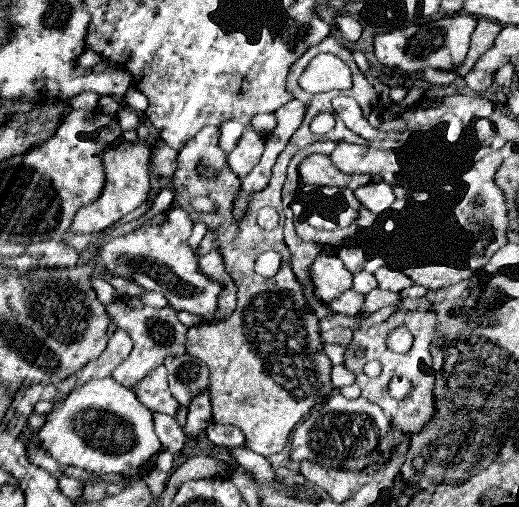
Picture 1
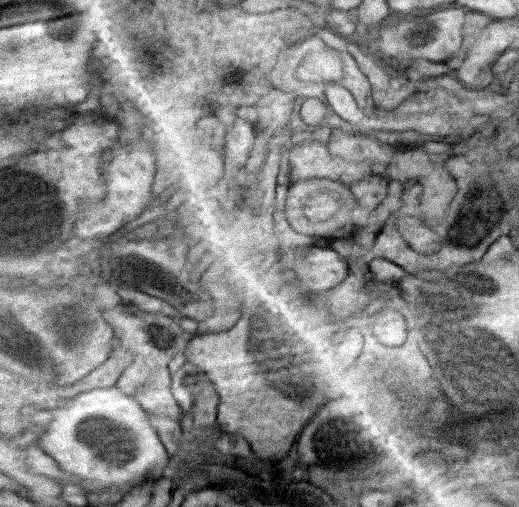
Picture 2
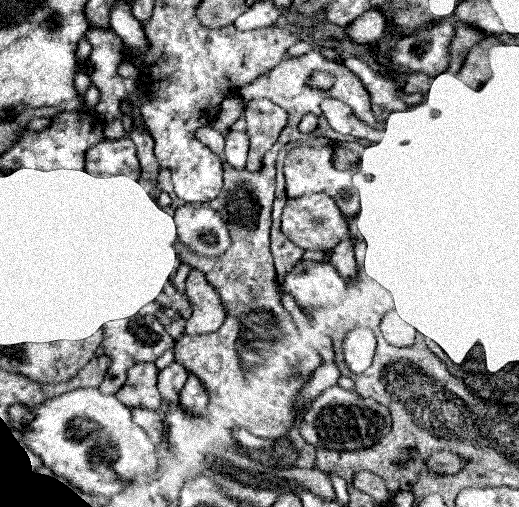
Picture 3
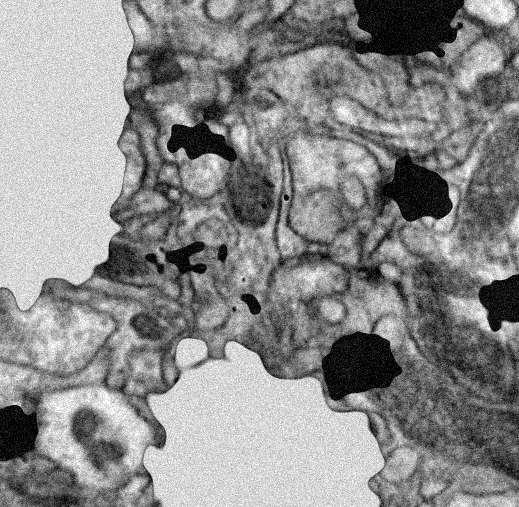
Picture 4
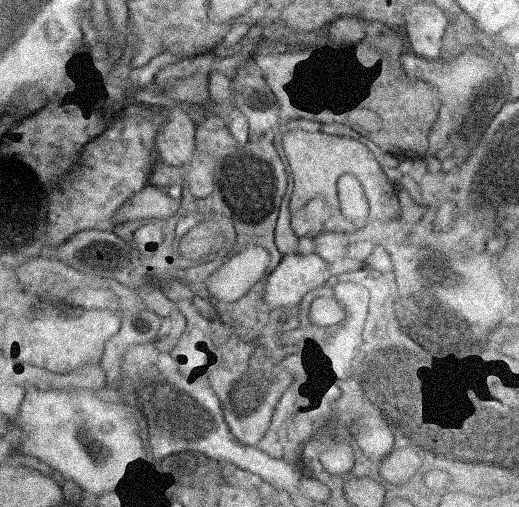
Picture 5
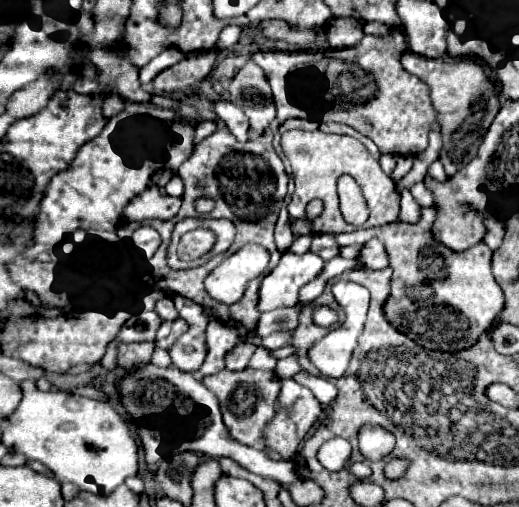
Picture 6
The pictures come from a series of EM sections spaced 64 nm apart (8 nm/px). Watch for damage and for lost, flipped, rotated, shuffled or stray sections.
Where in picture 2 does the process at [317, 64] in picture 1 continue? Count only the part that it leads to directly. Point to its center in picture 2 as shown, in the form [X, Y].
[320, 65]

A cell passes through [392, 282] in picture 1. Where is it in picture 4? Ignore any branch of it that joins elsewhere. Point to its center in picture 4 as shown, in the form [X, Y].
[389, 271]

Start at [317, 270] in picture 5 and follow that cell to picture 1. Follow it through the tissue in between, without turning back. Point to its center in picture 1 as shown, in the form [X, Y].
[329, 274]

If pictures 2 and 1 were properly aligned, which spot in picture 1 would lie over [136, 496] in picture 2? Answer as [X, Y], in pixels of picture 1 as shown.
[131, 488]

